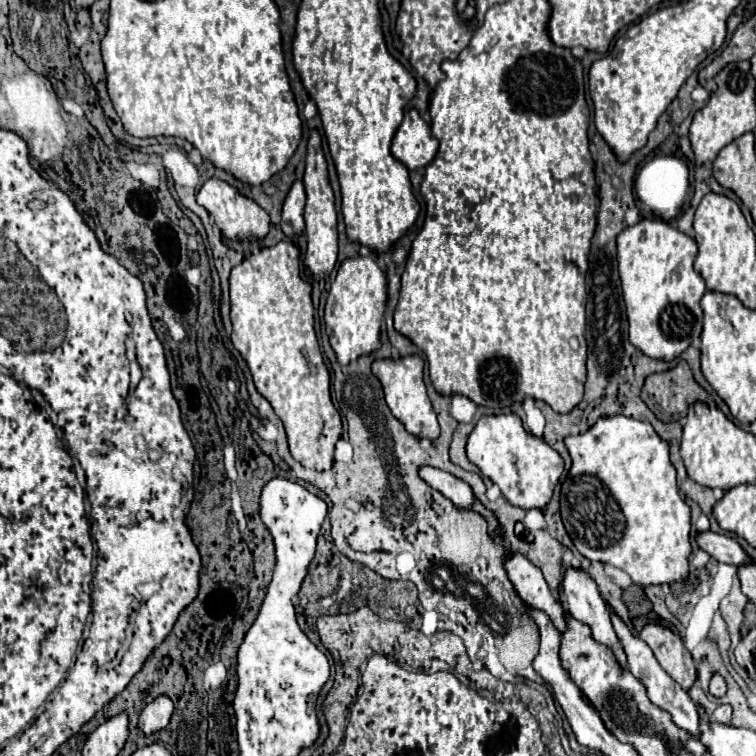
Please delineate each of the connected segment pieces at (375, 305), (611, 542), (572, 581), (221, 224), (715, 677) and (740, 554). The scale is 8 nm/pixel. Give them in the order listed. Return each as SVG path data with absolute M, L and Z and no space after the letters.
M356 256L356 258L346 258L340 264L324 308L326 334L340 364L348 364L358 356L370 354L380 348L378 336L386 300L388 300L388 280L374 258Z
M622 414L600 416L592 428L582 434L566 436L564 444L572 458L568 472L570 486L560 514L568 536L582 556L624 570L634 584L672 584L688 578L690 556L690 508L680 500L676 470L668 458L668 442L662 440L652 424Z
M566 568L562 588L572 618L586 624L592 630L592 638L614 652L620 668L628 668L622 642L614 632L614 626L610 622L610 610L606 608L606 602L602 600L596 582L582 570Z
M210 178L200 192L196 194L198 204L204 206L210 214L214 214L216 226L228 236L228 238L250 238L250 240L262 240L268 234L270 228L270 216L250 198L242 196L234 186L230 186L224 180L218 178Z
M714 672L714 674L712 674L712 678L710 678L708 692L710 692L714 698L722 698L722 696L726 694L726 690L728 690L726 680L724 680L724 678L722 678L718 672Z
M706 530L696 536L696 542L702 550L706 550L718 562L740 566L742 562L750 560L748 554L742 550L742 546L726 534L716 534L712 530Z

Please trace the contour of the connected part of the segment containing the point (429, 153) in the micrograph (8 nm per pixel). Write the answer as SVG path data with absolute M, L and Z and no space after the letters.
M408 110L394 140L392 156L398 158L408 170L426 168L438 152L438 140L432 136L430 126L416 110Z

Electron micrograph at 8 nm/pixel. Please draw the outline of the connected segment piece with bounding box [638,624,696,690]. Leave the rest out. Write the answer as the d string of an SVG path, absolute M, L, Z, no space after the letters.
M658 624L644 626L644 630L638 636L652 648L660 666L684 690L690 690L696 680L696 664L692 660L692 654L686 650L682 638L674 634L672 630L658 626Z

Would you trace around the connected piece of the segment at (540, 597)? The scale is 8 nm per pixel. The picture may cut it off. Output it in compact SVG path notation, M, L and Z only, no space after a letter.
M508 556L504 568L522 596L522 600L536 610L542 610L552 622L554 628L564 634L566 632L566 614L568 610L558 602L558 596L548 588L542 572L526 558L526 556Z

